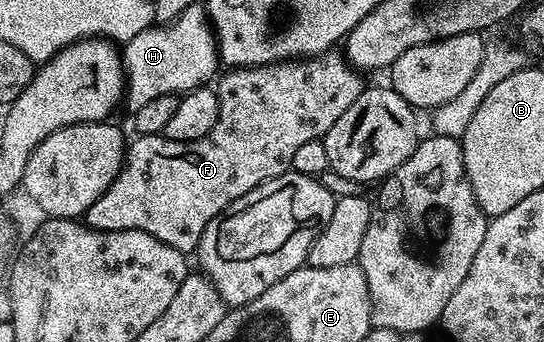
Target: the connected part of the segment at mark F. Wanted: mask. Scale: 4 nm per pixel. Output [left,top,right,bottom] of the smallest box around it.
[82,48,366,256]

